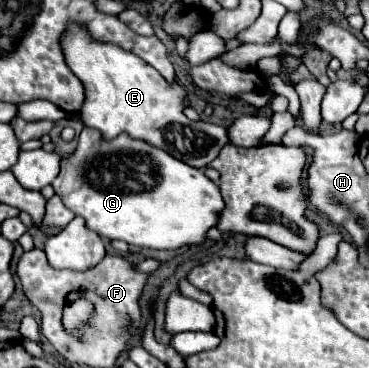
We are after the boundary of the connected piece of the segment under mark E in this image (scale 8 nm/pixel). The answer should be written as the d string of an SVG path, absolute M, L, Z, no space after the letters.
M75 24L63 36L63 52L69 68L83 82L87 92L79 114L83 116L83 122L97 128L103 138L111 140L125 132L135 140L145 140L147 144L169 152L193 168L205 168L219 156L223 146L231 144L225 128L191 122L183 114L185 90L177 82L165 82L163 76L139 56L113 44L93 42L91 36Z

